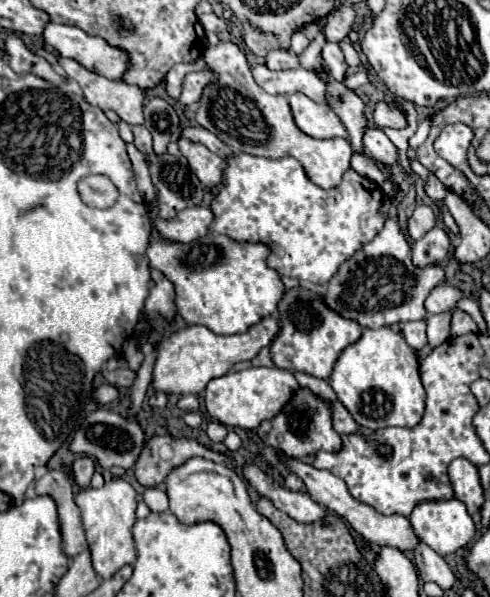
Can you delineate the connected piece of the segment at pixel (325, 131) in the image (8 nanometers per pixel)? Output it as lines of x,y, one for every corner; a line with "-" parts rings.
292,93
288,97
294,121
300,131
316,139
330,139
330,137
344,137
348,139
348,131
338,119
338,115
328,107
314,103
304,93

